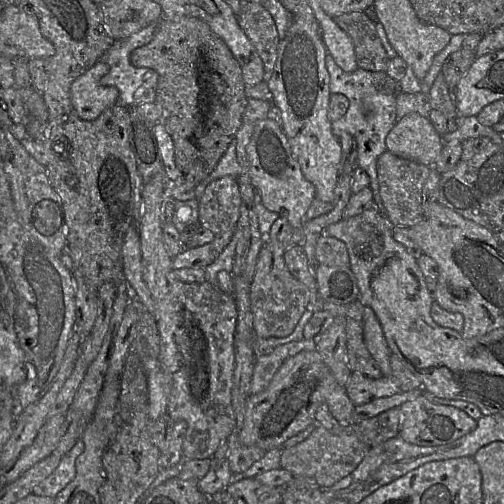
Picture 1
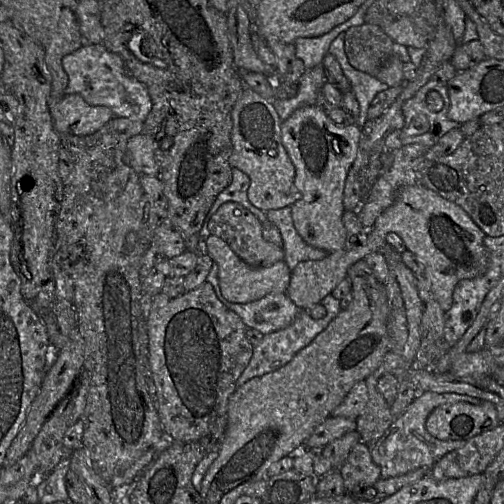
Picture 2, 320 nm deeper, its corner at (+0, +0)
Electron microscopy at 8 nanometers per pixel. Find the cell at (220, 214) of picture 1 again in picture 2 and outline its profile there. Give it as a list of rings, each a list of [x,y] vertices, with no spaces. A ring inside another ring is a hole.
[[[237,202],[223,203],[208,222],[210,234],[223,240],[230,249],[251,267],[267,267],[284,259],[284,249],[266,241],[263,237],[263,223]]]

